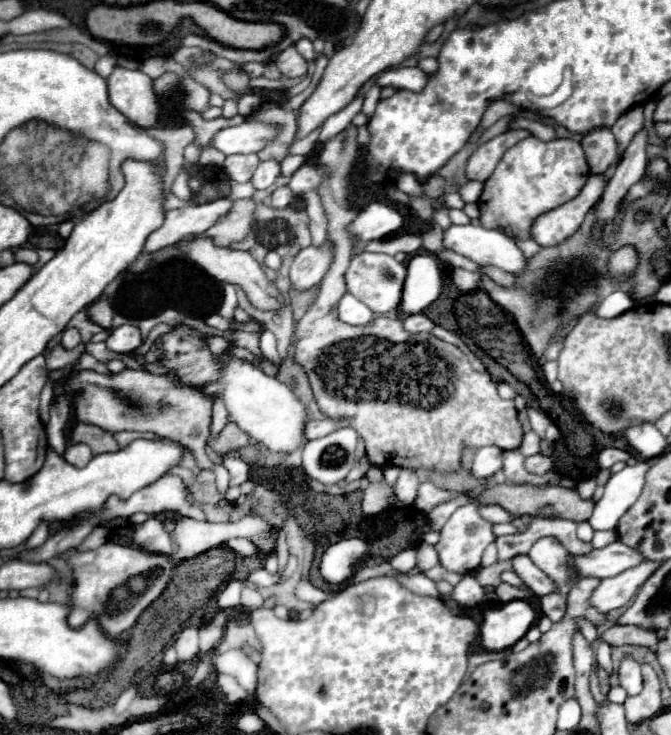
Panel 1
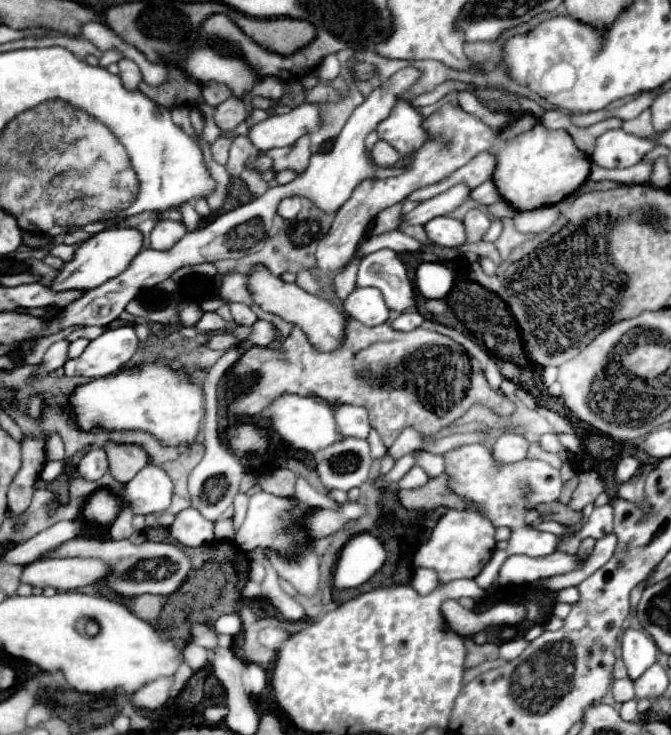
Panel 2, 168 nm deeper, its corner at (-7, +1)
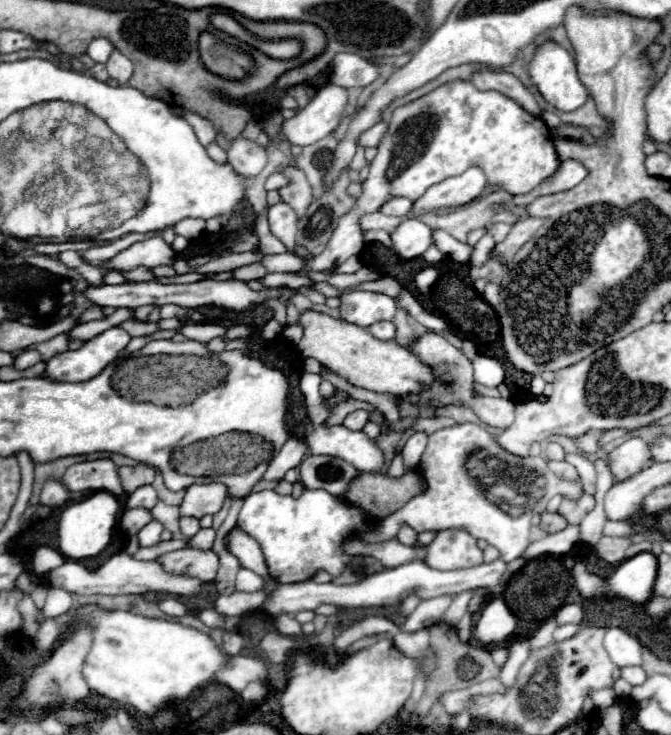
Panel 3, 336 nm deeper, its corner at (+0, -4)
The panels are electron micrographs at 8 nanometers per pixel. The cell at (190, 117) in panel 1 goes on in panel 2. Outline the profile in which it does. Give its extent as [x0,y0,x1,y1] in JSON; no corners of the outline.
[118,59,142,89]

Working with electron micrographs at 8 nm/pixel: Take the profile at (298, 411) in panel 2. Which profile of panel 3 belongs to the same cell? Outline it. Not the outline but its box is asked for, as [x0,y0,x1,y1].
[303,418,383,472]

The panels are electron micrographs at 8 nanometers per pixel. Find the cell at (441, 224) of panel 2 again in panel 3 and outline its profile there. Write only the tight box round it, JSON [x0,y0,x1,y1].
[391,218,433,260]

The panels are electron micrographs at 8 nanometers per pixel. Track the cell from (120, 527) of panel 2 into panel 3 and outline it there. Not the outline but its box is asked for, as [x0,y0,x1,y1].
[61,458,125,496]

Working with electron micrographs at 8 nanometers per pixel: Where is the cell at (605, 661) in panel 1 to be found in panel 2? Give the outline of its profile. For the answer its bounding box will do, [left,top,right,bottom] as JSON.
[612,679,634,703]

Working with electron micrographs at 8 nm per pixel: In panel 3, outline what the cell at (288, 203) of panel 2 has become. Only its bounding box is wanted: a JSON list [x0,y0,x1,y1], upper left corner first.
[269,202,297,250]

